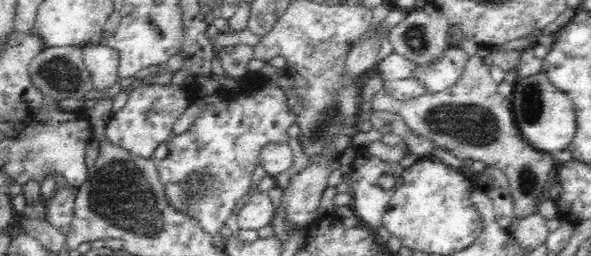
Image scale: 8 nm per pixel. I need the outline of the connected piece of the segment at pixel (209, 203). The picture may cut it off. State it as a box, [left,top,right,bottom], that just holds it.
[155,70,292,237]

